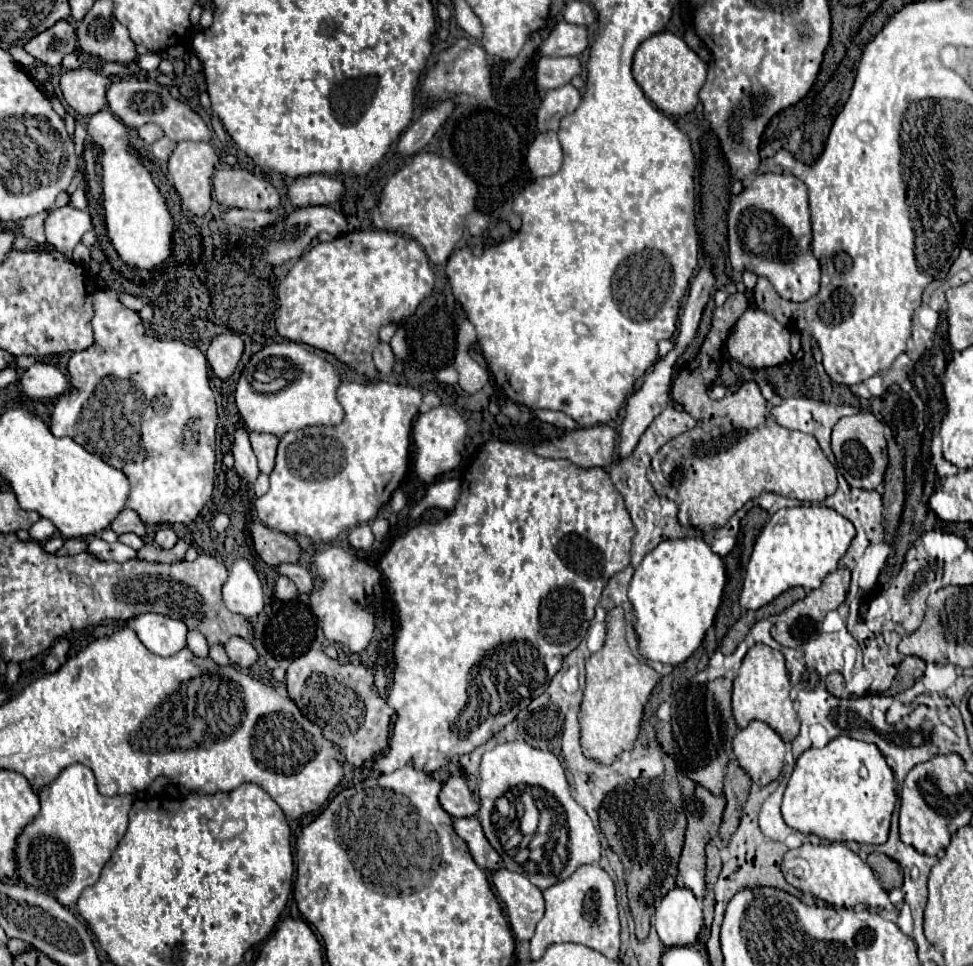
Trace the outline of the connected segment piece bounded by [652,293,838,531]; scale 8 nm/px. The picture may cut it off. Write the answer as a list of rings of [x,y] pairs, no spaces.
[[[732,293],[732,295],[728,295],[726,303],[714,311],[712,329],[710,329],[708,337],[704,339],[698,355],[694,357],[694,361],[690,361],[680,371],[680,375],[672,383],[672,399],[676,403],[680,403],[684,407],[684,411],[696,419],[696,427],[676,439],[672,439],[670,443],[666,443],[656,453],[656,459],[652,465],[654,475],[656,475],[652,485],[654,485],[656,493],[666,495],[668,499],[678,503],[678,521],[682,525],[694,525],[702,531],[712,531],[712,529],[724,527],[728,523],[728,519],[746,501],[750,501],[766,491],[774,491],[784,497],[794,497],[798,501],[818,501],[820,503],[838,489],[836,469],[822,453],[818,441],[812,435],[806,435],[800,431],[790,431],[790,429],[784,429],[782,425],[778,425],[774,421],[774,417],[770,415],[770,411],[766,409],[766,399],[762,397],[760,387],[754,381],[744,383],[736,393],[732,393],[720,401],[712,401],[708,397],[708,383],[706,383],[702,371],[706,371],[710,367],[710,357],[714,357],[716,351],[722,351],[722,345],[724,345],[730,329],[734,327],[738,317],[746,311],[746,307],[748,307],[746,297],[742,293]]]

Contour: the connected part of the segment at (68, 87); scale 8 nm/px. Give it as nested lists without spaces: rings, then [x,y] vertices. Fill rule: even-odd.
[[[88,67],[66,71],[60,77],[60,89],[66,105],[84,117],[94,115],[108,105],[106,89],[110,83],[110,77],[104,77]]]

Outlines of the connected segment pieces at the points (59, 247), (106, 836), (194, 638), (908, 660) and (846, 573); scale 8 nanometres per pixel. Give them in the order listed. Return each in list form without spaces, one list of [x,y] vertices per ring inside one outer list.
[[[66,205],[50,213],[50,217],[44,223],[44,229],[46,229],[48,243],[54,245],[56,251],[64,253],[64,257],[70,257],[74,245],[80,243],[82,235],[88,229],[92,229],[90,213],[78,211],[72,205]]]
[[[80,763],[62,769],[38,797],[40,813],[16,839],[16,873],[26,885],[56,897],[64,907],[72,907],[82,889],[98,881],[104,863],[124,837],[134,797],[100,795],[92,769]]]
[[[196,629],[190,631],[190,633],[188,633],[188,649],[190,649],[194,655],[198,655],[198,657],[206,657],[206,655],[208,655],[206,637],[204,637],[202,633],[196,633]]]
[[[904,657],[900,661],[898,673],[896,673],[894,683],[892,683],[890,689],[904,691],[904,689],[912,687],[924,675],[924,667],[926,667],[926,663],[922,659],[918,659],[918,657]]]
[[[837,568],[836,571],[828,573],[826,579],[822,581],[822,587],[810,591],[802,601],[796,601],[792,607],[784,609],[774,627],[772,627],[772,637],[784,645],[784,647],[800,647],[802,643],[806,643],[812,635],[820,633],[820,625],[824,621],[824,615],[832,609],[838,609],[845,601],[848,589],[850,587],[851,572],[848,568]]]

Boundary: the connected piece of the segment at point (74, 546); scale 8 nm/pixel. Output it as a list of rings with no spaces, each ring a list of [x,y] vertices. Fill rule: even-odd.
[[[66,539],[64,541],[64,547],[62,547],[62,553],[64,555],[78,555],[78,553],[84,553],[88,549],[88,545],[80,539]]]

